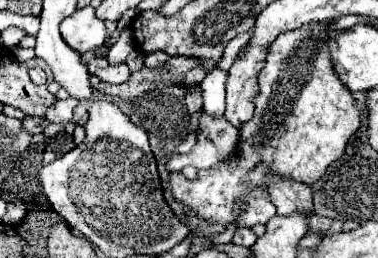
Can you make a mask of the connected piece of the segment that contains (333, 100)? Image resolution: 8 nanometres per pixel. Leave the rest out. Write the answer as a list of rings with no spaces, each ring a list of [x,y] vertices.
[[[309,22],[297,30],[283,32],[273,42],[267,58],[267,66],[259,76],[261,94],[257,98],[255,118],[239,130],[241,150],[233,166],[219,166],[215,170],[199,170],[197,180],[187,180],[181,172],[171,174],[171,190],[177,200],[187,204],[193,212],[203,216],[205,220],[213,220],[215,224],[237,224],[237,226],[255,226],[267,224],[269,218],[275,216],[275,206],[263,192],[263,178],[267,172],[275,172],[282,178],[297,180],[305,184],[313,184],[319,180],[327,166],[333,164],[343,156],[347,140],[359,130],[361,126],[361,110],[353,92],[341,82],[339,74],[335,72],[335,64],[329,54],[329,32],[331,22]]]

